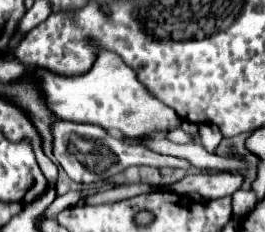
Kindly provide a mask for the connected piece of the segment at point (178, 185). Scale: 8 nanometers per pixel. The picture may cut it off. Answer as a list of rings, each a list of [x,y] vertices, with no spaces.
[[[223,170],[223,172],[201,172],[201,174],[191,174],[191,176],[185,176],[183,180],[175,182],[169,186],[169,190],[173,190],[175,194],[199,194],[207,200],[213,200],[213,198],[223,198],[223,196],[231,196],[233,192],[237,192],[241,186],[243,186],[245,178],[243,174],[239,172],[229,172],[229,170]]]

